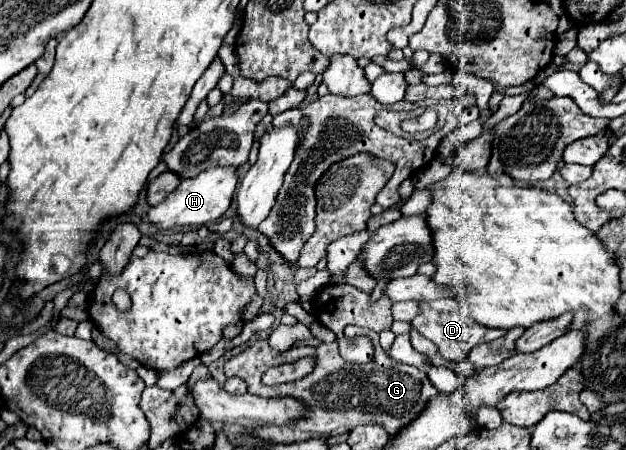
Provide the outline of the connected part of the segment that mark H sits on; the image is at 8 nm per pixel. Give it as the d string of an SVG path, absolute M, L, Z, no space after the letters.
M209 167L209 169L201 171L197 177L183 179L181 185L161 205L151 207L149 221L153 225L157 225L159 229L207 225L207 223L219 219L229 209L237 183L239 183L237 167Z

